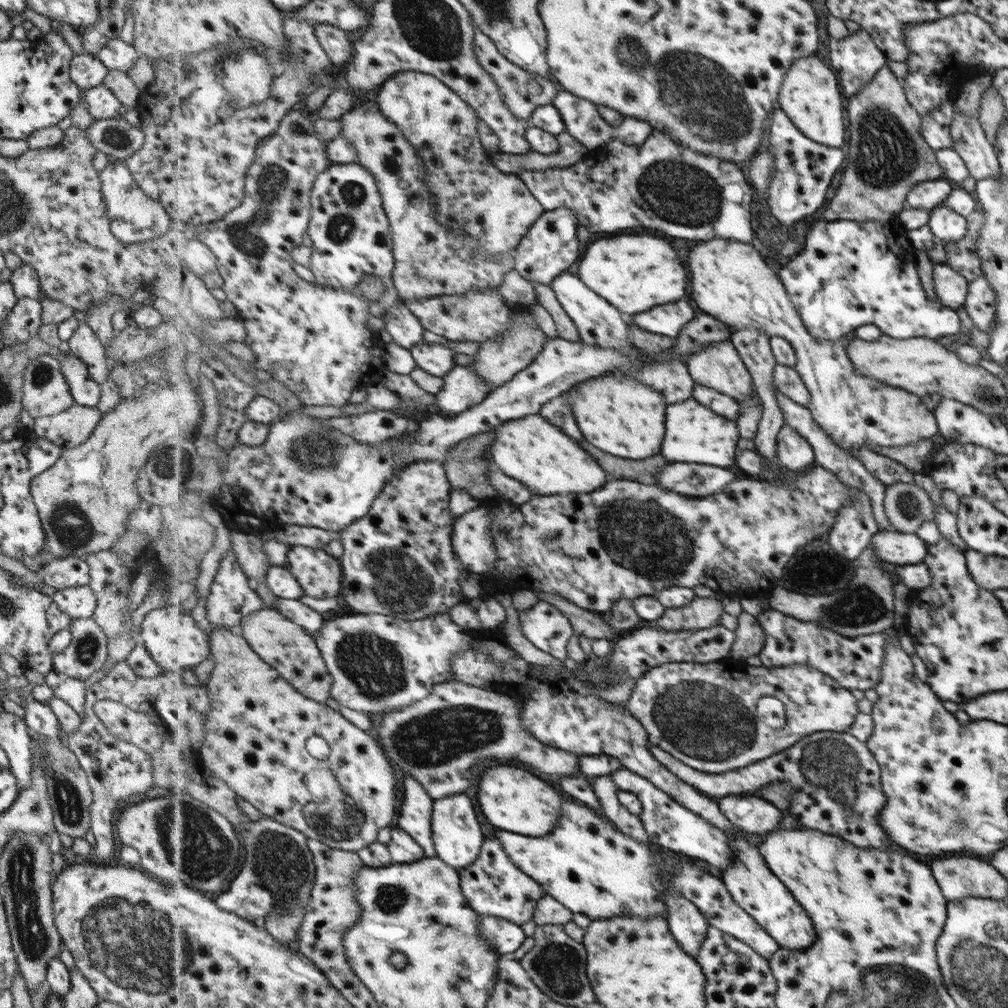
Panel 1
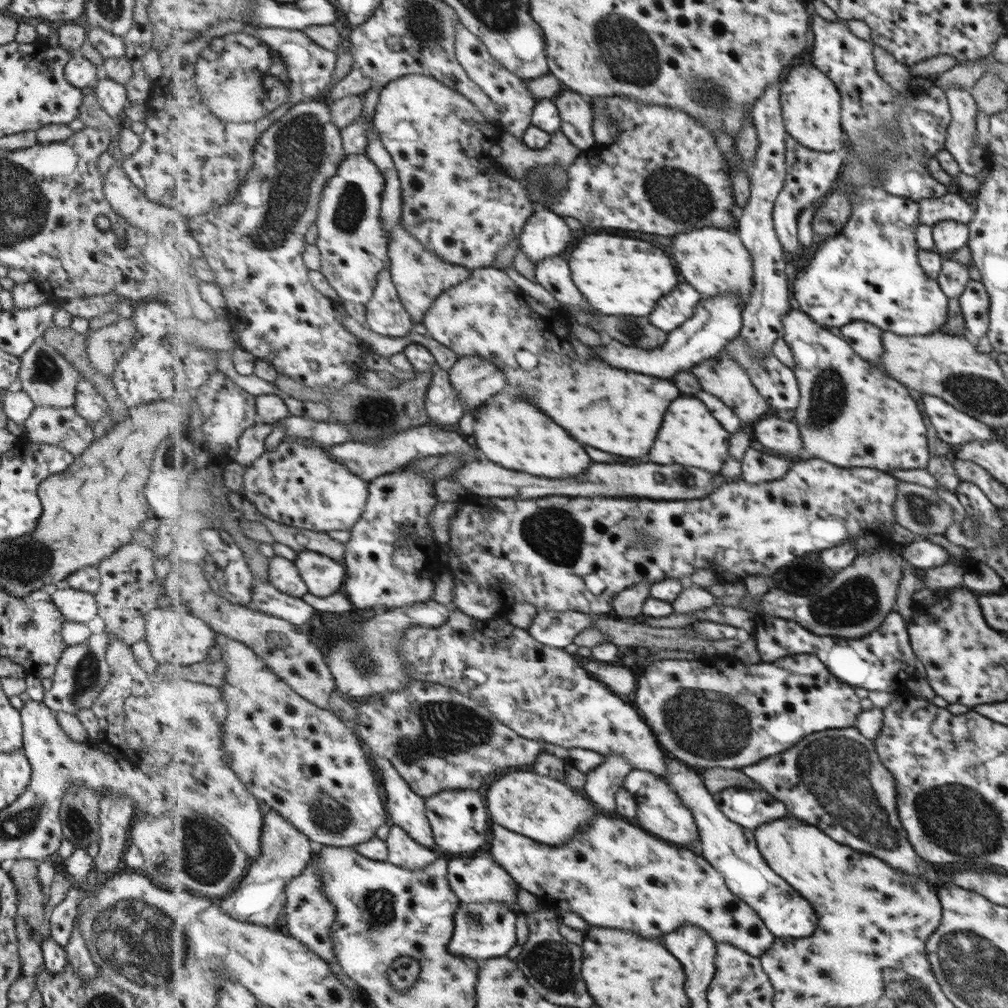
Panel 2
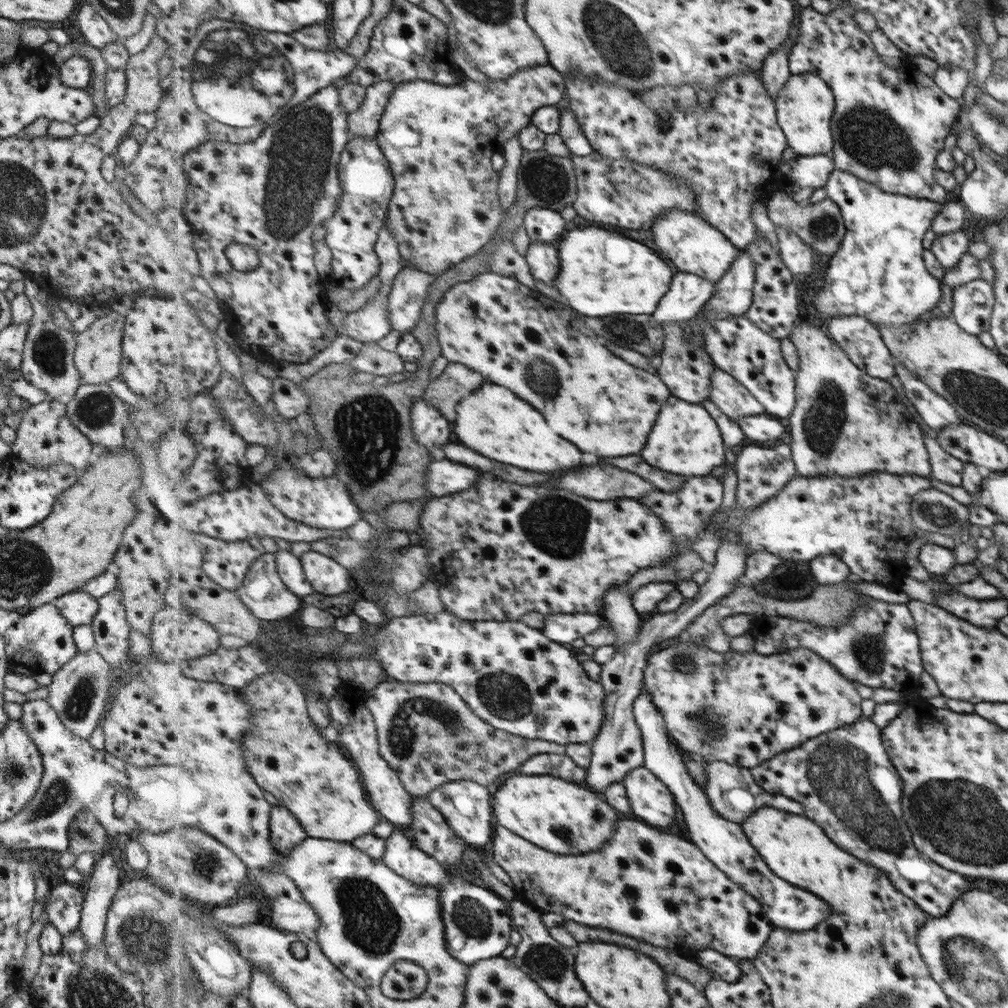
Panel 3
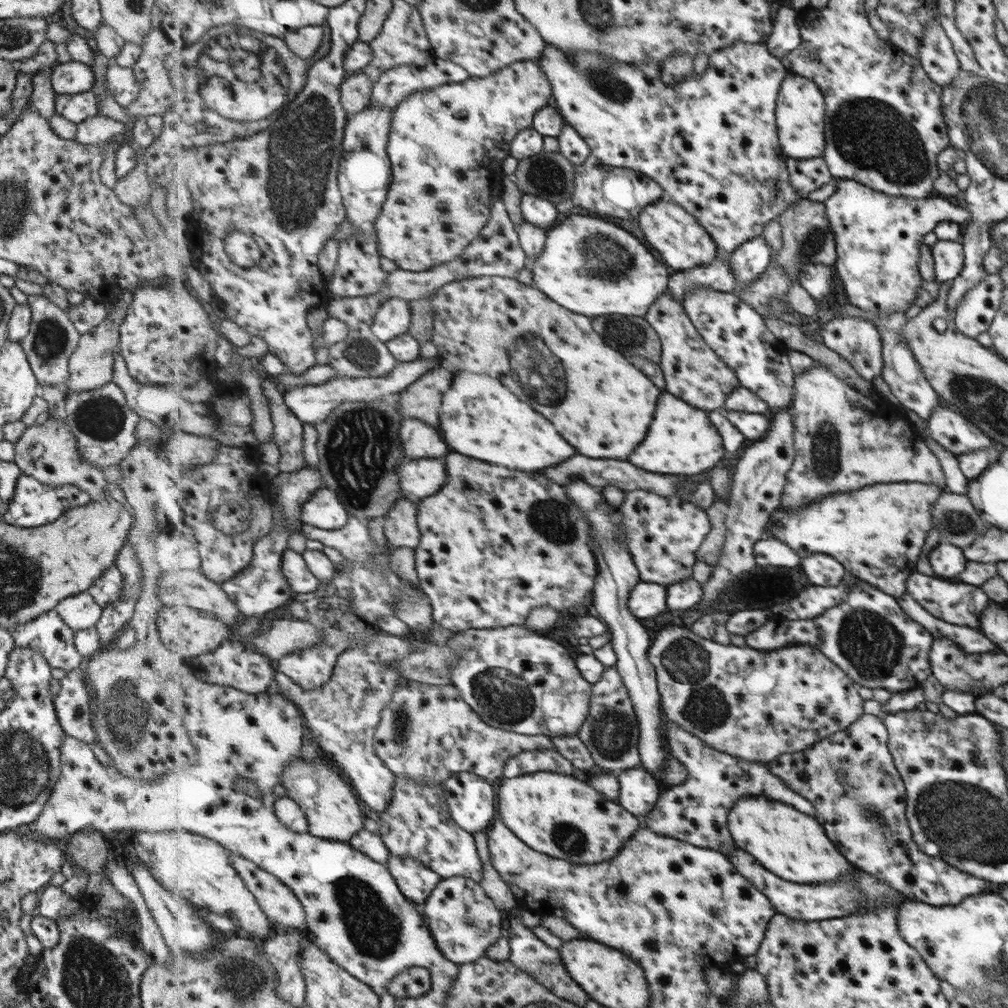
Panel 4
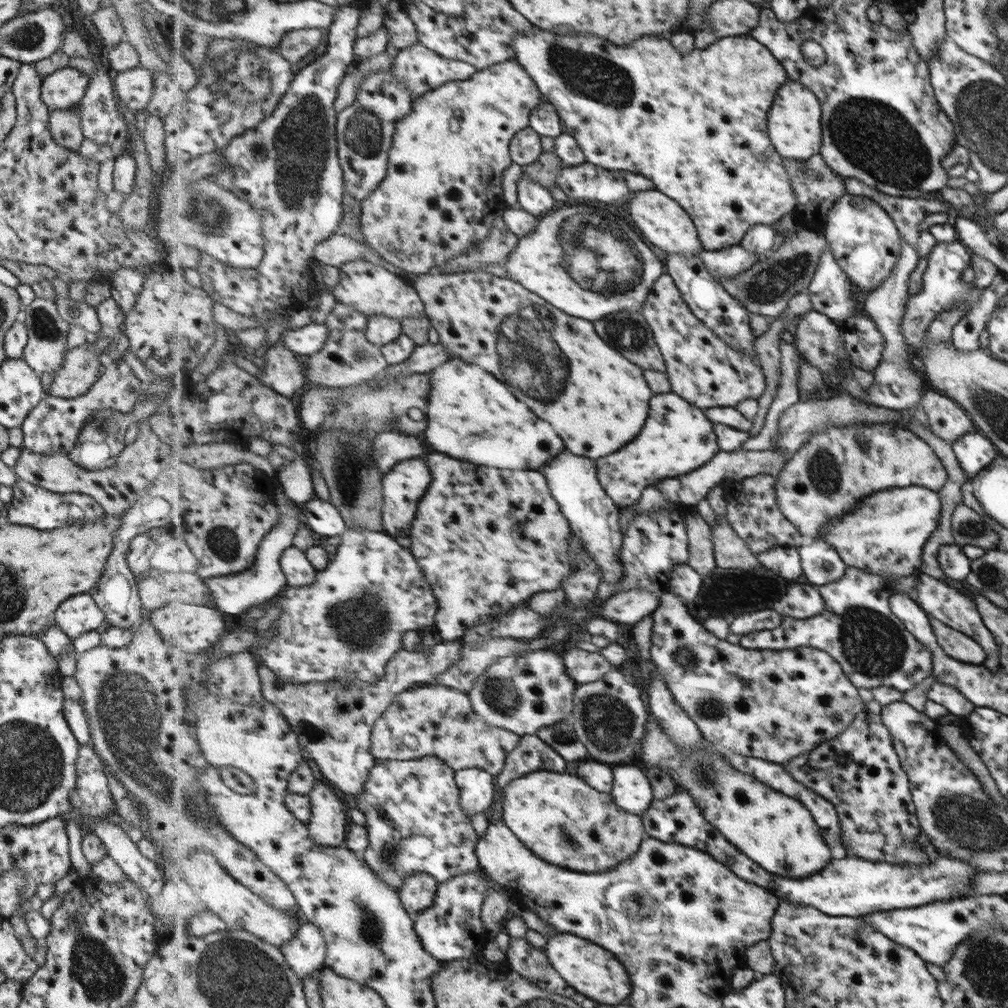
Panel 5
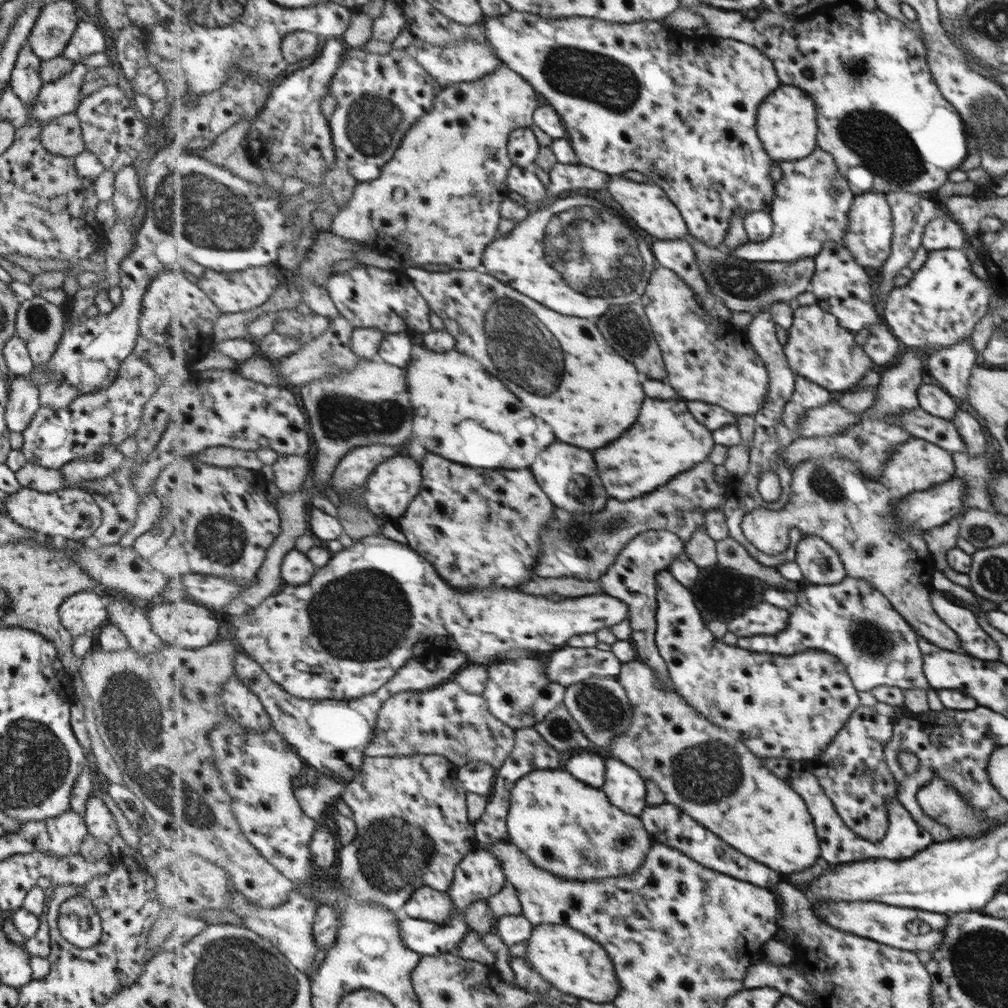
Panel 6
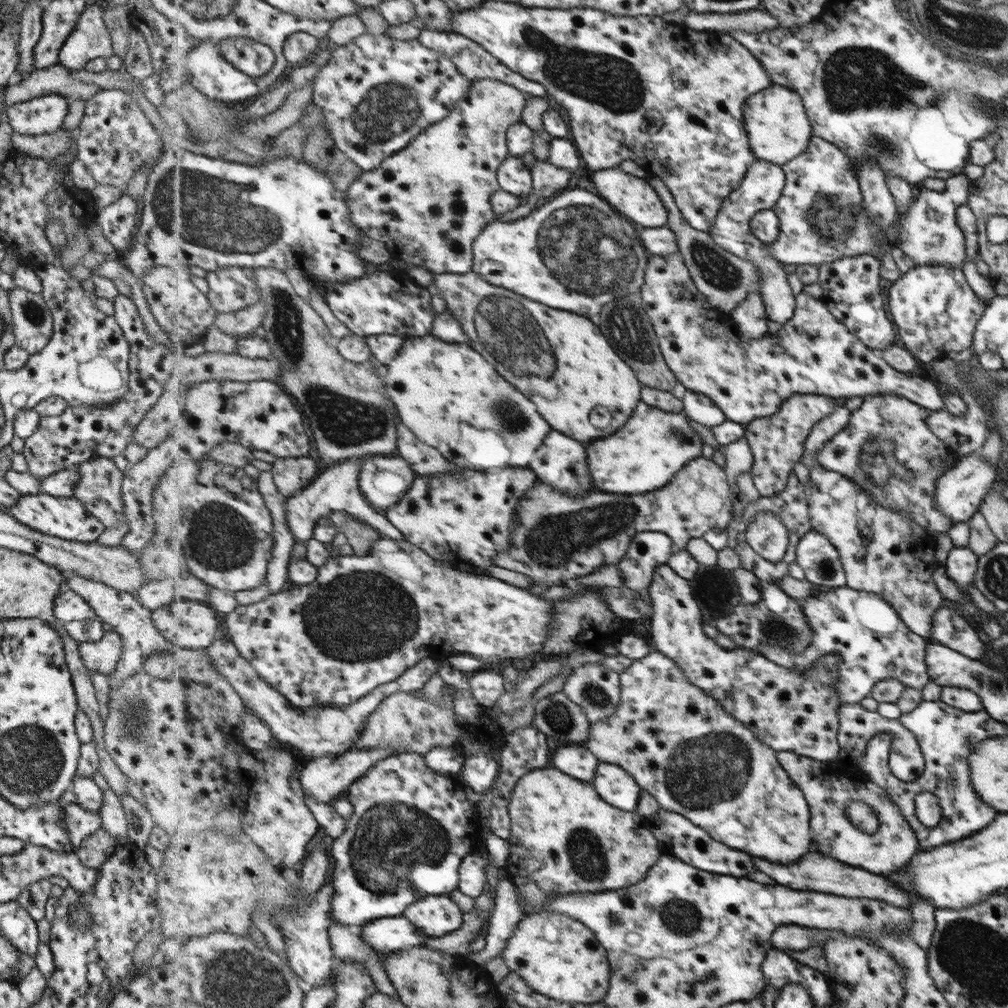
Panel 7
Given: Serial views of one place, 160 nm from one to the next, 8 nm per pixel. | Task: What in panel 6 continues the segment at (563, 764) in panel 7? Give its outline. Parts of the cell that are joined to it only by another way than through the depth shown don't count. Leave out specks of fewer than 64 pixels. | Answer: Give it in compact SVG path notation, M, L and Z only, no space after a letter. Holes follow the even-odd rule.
M586 751L573 752L569 757L565 768L573 772L579 780L585 780L587 784L593 784L595 788L602 788L605 785L606 760L601 756L588 754Z

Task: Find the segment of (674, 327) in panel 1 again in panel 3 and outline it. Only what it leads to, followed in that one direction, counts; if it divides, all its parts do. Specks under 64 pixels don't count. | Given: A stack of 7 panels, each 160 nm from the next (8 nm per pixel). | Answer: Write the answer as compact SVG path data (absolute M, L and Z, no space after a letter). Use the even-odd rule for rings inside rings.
M676 271L668 295L661 300L654 317L664 322L685 322L695 319L715 294L717 283L691 272Z

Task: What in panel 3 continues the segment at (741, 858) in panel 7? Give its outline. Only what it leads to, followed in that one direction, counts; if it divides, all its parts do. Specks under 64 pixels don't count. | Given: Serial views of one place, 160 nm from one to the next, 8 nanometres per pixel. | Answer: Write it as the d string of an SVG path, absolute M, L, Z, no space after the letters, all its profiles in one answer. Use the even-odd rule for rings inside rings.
M707 760L706 763L708 764L708 774L707 786L704 791L708 794L713 808L716 808L716 811L720 812L727 820L742 824L746 818L755 814L761 807L765 808L766 806L778 808L791 814L804 814L804 804L788 796L769 792L755 781L751 769L729 764L724 760Z

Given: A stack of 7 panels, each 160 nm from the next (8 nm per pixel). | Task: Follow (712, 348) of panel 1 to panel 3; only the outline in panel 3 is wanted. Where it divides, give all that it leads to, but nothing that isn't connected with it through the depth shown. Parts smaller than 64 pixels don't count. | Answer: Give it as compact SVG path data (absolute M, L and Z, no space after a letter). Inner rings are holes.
M719 367L712 374L710 399L734 421L744 416L755 416L766 412L763 404L742 382Z

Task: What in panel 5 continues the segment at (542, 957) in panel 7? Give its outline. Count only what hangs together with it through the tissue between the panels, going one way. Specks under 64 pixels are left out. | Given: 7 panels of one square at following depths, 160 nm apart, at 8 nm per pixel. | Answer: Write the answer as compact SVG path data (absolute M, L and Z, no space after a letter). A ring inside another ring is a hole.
M557 933L548 939L545 952L549 955L551 964L559 976L579 990L581 994L601 1002L601 1004L626 1004L629 996L633 993L631 978L626 966L619 960L618 956L600 944L587 940L585 937L571 933Z

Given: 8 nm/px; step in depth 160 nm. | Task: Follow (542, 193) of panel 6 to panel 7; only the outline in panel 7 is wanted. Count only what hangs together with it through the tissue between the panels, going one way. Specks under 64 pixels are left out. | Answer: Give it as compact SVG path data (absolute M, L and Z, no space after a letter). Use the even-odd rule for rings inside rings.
M510 157L501 165L498 172L500 188L514 195L531 193L534 187L532 170L523 164L520 157Z

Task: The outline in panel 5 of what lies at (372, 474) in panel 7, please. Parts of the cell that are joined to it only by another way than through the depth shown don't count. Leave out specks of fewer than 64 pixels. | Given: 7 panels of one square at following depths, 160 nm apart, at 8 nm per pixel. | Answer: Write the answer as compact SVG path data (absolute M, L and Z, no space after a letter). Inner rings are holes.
M417 457L395 464L391 472L384 475L383 508L384 532L391 537L410 537L411 525L417 515L417 505L425 497L431 483L432 472L425 457Z

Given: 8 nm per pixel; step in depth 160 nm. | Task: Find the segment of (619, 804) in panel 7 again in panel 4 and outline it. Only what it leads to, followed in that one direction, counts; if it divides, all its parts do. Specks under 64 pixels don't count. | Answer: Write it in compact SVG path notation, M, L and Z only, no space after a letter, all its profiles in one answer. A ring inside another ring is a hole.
M627 769L619 772L621 792L618 802L635 816L648 816L656 810L665 789L647 769Z

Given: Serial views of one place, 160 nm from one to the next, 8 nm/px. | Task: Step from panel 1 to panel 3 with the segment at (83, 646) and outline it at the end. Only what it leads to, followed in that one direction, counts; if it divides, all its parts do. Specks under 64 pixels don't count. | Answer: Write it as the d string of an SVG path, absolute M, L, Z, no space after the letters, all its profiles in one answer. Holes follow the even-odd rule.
M94 649L85 652L77 651L65 664L51 674L51 682L46 686L46 701L57 713L59 720L75 736L87 739L101 721L103 712L112 696L112 685L118 673L101 658Z

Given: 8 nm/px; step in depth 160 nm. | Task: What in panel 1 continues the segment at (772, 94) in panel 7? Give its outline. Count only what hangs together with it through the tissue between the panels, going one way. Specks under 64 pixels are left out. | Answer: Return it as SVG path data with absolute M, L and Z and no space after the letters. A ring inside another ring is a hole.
M811 56L801 58L785 75L785 85L781 86L781 108L789 115L793 124L815 142L839 148L843 144L843 100L837 86L841 76L837 76L821 58Z

